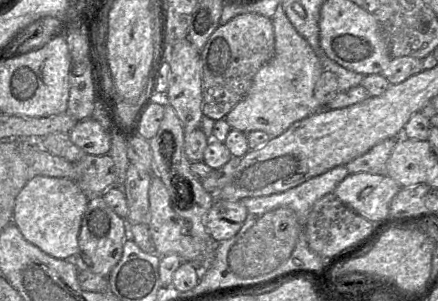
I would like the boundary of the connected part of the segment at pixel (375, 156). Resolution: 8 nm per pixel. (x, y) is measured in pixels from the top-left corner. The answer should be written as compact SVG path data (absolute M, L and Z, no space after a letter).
M397 137L387 138L361 156L345 164L349 173L368 172L371 174L387 175L386 163L397 143Z

